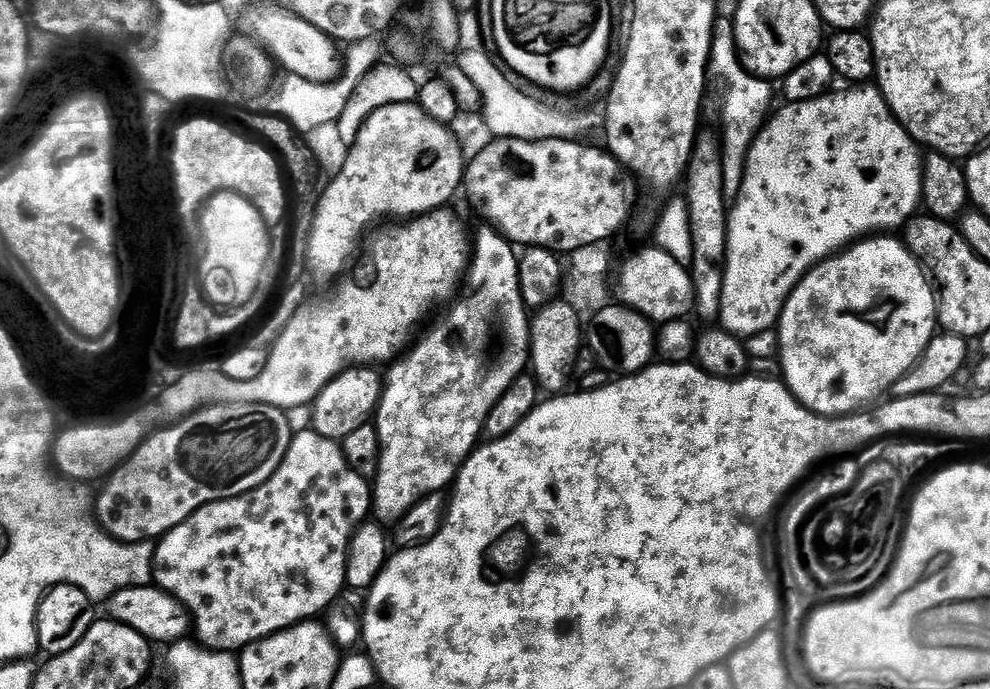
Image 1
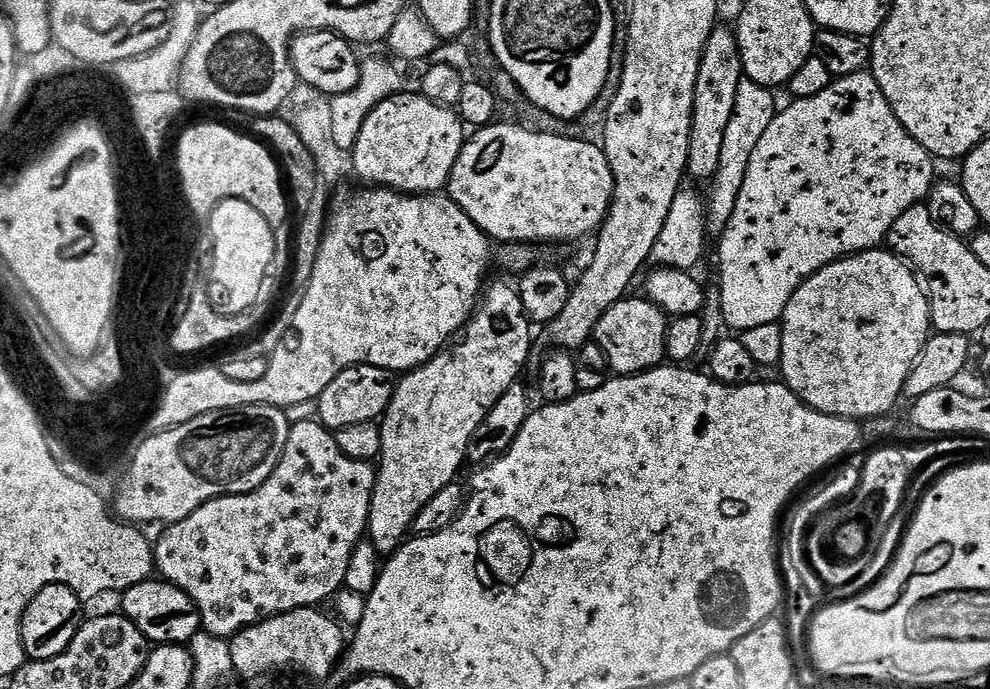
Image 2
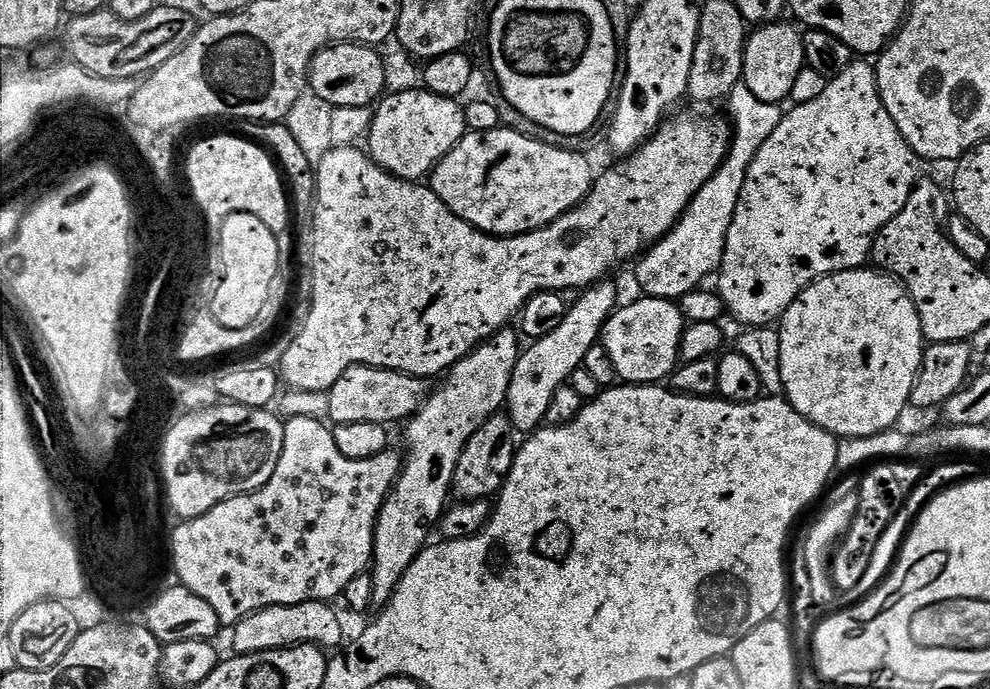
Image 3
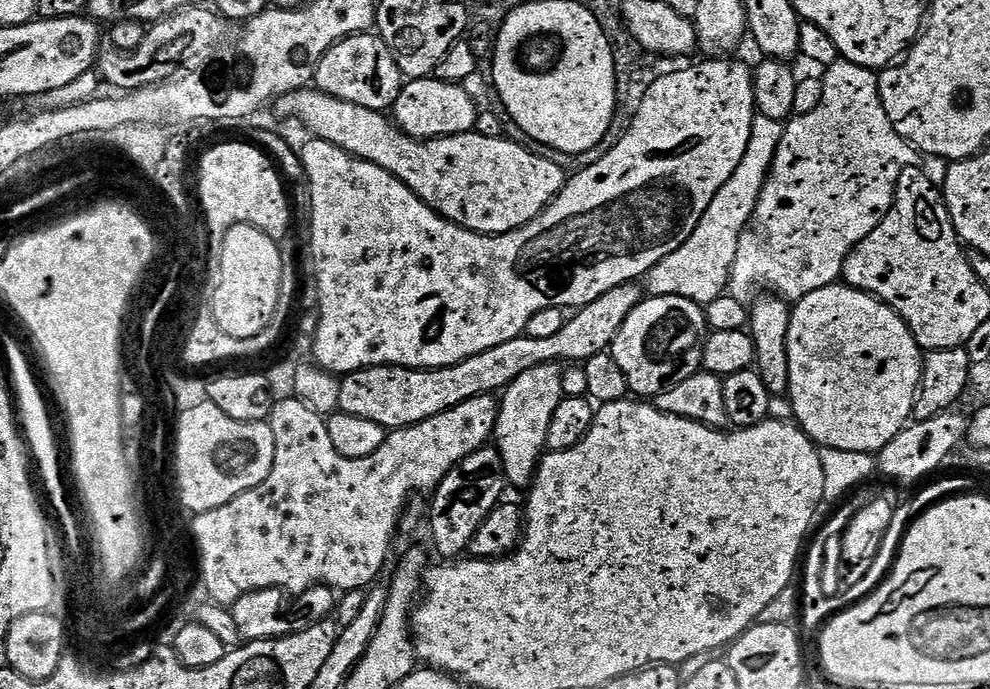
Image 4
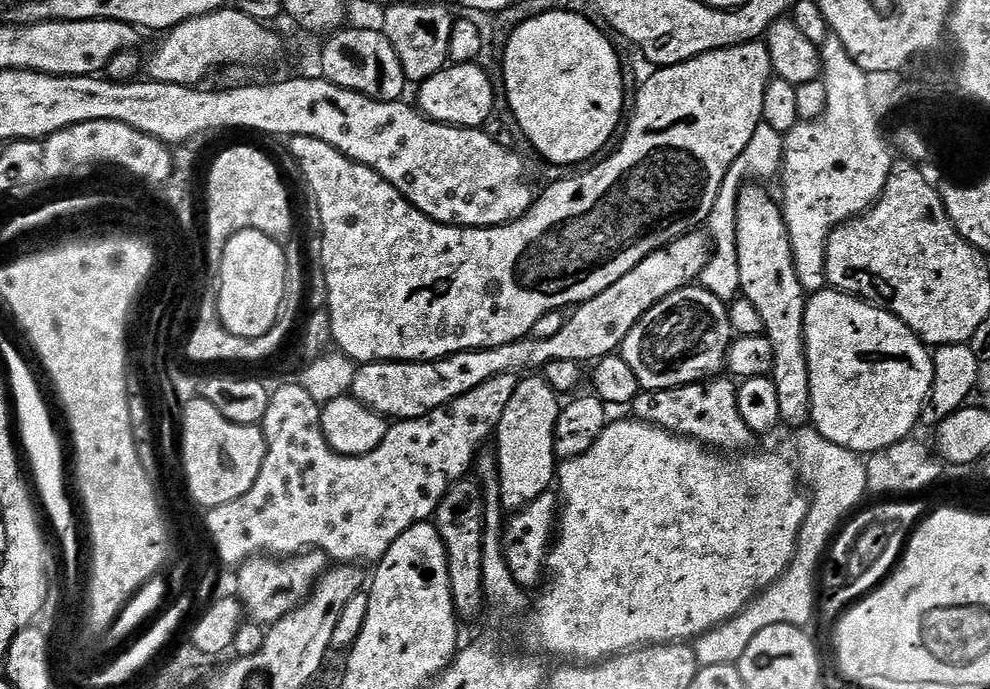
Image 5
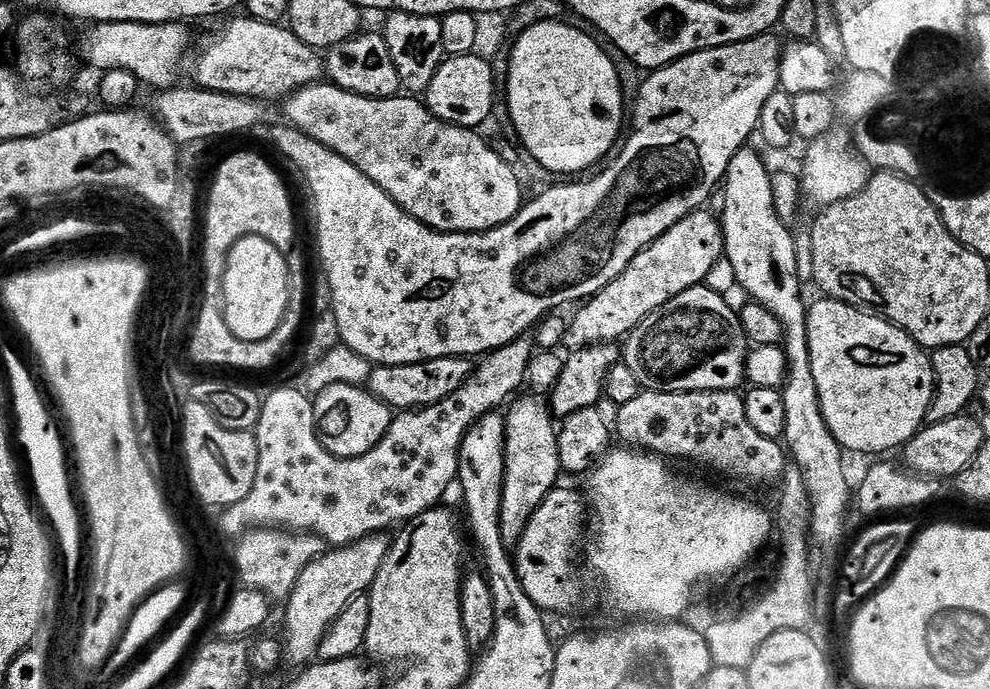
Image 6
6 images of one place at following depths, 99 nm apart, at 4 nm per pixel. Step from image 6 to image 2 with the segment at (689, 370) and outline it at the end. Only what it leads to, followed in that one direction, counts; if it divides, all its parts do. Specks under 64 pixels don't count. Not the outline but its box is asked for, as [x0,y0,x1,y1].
[594,298,670,376]

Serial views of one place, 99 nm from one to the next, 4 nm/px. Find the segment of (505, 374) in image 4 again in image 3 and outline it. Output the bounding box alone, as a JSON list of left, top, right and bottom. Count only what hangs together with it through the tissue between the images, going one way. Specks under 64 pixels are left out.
[327,364,430,426]

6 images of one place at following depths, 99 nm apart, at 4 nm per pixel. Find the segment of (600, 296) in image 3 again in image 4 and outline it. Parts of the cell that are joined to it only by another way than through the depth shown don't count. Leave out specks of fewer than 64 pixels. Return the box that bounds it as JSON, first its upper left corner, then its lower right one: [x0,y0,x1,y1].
[494,363,566,489]

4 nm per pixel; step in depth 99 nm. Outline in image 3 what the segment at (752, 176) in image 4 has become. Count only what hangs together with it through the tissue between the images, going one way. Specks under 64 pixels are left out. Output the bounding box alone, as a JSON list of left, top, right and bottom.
[636,82,782,301]

